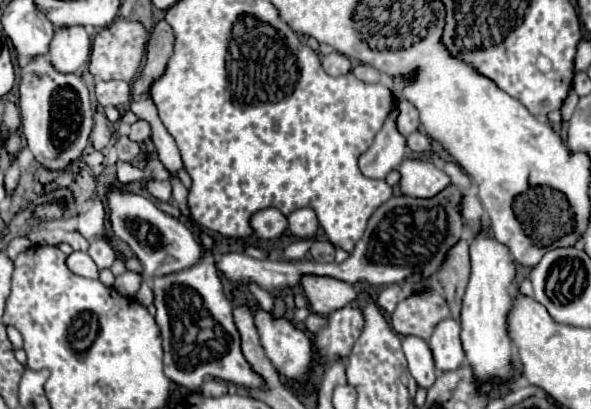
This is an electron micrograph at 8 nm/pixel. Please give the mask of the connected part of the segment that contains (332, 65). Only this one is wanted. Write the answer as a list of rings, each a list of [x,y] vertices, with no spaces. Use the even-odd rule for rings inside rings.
[[[332,52],[328,56],[322,58],[322,66],[324,70],[330,74],[330,76],[342,76],[342,74],[348,74],[352,64],[350,64],[350,58],[340,54],[340,52]]]

